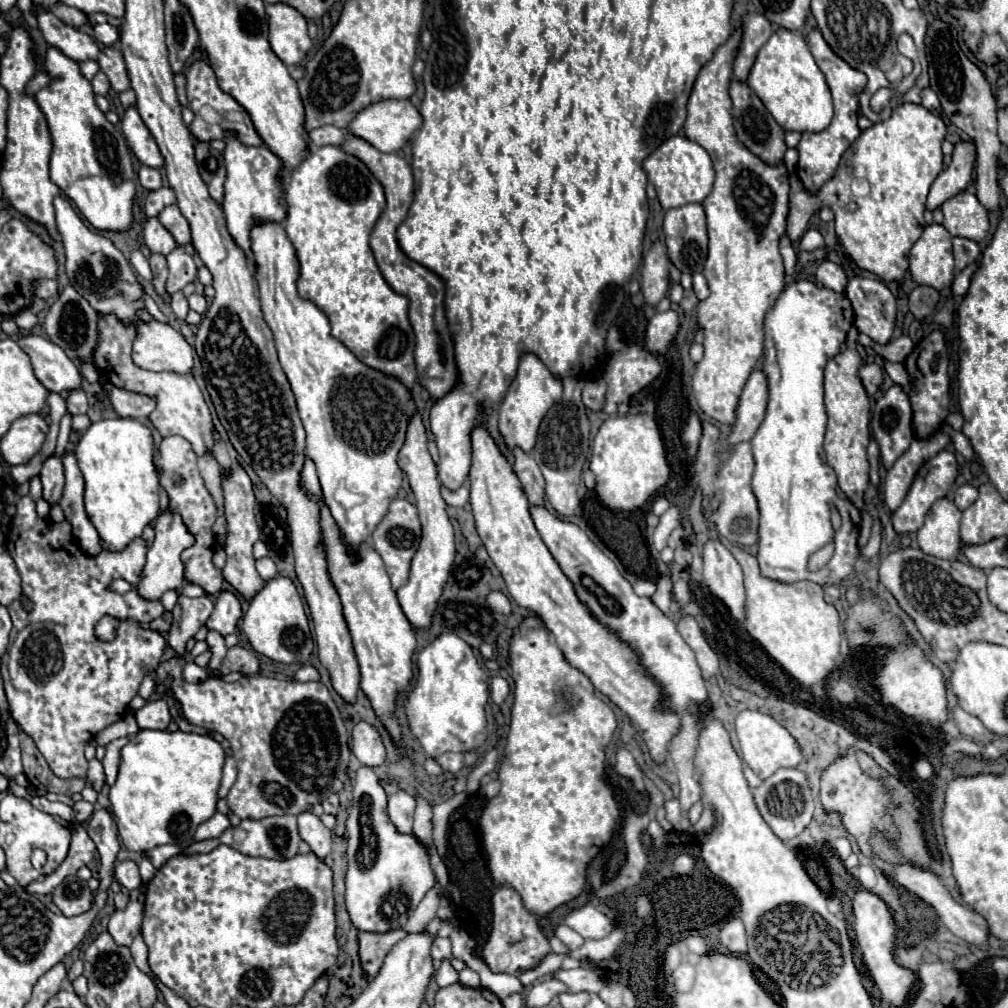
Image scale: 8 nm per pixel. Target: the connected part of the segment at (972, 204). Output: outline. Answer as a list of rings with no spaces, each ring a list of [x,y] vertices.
[[[960,191],[942,203],[944,227],[954,237],[966,237],[972,241],[982,241],[988,233],[988,211],[980,205],[976,195]]]

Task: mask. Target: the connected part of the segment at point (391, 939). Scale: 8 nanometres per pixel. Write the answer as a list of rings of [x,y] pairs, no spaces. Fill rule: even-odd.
[[[394,929],[388,933],[358,933],[360,965],[362,965],[368,981],[372,981],[372,977],[376,977],[388,951],[404,937],[406,937],[404,929]]]

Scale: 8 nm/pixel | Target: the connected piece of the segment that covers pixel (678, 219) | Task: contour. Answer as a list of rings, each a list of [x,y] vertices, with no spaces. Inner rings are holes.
[[[690,203],[666,211],[664,241],[668,247],[668,257],[680,273],[702,273],[708,255],[706,215],[702,205]]]

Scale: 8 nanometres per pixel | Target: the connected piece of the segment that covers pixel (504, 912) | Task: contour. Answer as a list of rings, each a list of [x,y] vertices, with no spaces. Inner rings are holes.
[[[496,887],[492,895],[492,933],[482,949],[482,959],[486,961],[492,973],[508,973],[520,975],[528,969],[534,969],[548,953],[550,943],[540,931],[536,917],[524,909],[520,895],[510,887]]]

